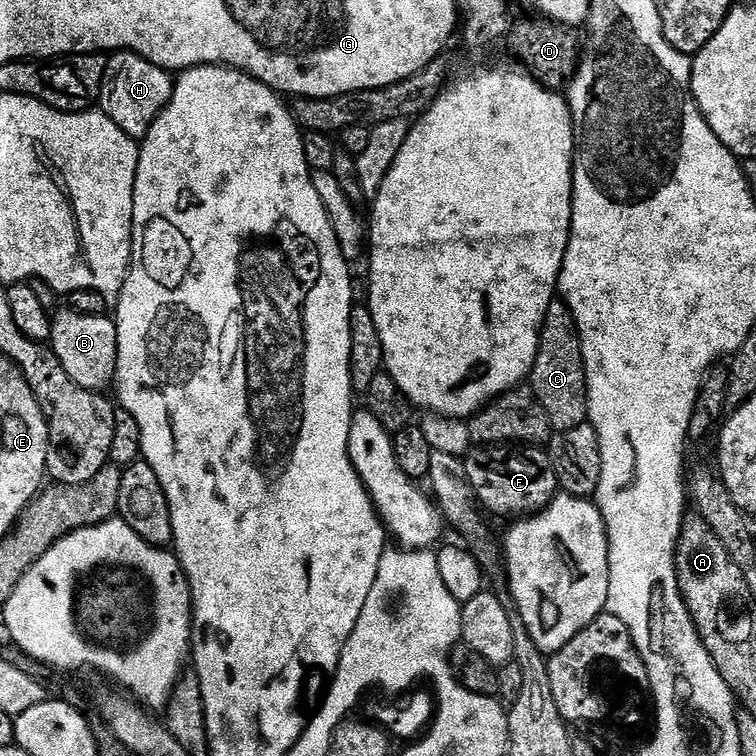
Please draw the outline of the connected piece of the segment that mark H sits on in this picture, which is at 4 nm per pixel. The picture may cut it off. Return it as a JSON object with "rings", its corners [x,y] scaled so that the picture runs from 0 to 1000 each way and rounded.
{"rings":[[[160,66],[147,70],[143,74],[140,98],[135,103],[131,147],[140,148],[151,167],[156,167],[176,185],[189,187],[190,179],[196,176],[209,151],[225,135],[229,110],[224,91],[210,90],[208,85],[198,83],[180,69]]]}

